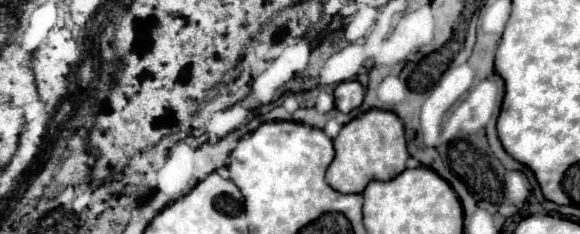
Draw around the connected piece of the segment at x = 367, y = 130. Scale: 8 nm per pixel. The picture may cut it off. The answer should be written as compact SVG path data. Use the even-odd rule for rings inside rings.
M370 109L342 127L334 139L336 157L326 171L326 183L340 193L362 193L370 181L390 181L406 169L404 125L392 111Z

